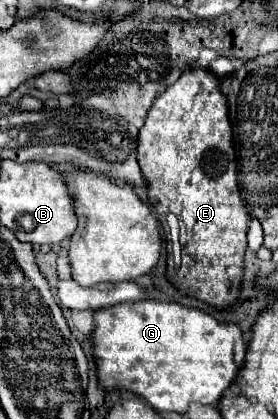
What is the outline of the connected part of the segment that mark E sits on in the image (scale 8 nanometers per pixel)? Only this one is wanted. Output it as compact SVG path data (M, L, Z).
M185 69L181 77L155 99L145 125L139 129L137 159L149 185L149 201L155 205L159 215L175 213L179 219L183 261L179 269L173 269L171 261L167 263L169 281L173 281L183 293L213 303L219 309L229 307L237 299L237 289L243 279L243 255L247 249L247 227L251 215L245 211L239 197L229 105L221 93L221 81L215 73L207 69Z

